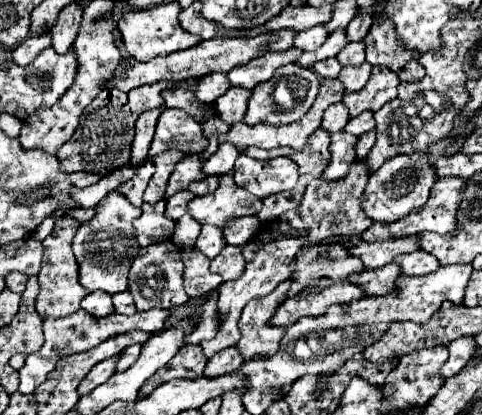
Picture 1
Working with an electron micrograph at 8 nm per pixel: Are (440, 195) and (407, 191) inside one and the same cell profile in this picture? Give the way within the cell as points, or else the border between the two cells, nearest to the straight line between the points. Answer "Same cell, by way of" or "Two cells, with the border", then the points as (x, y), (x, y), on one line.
Two cells, with the border (373, 222), (395, 223), (416, 209), (422, 208), (428, 202), (430, 189), (433, 188), (437, 180)

